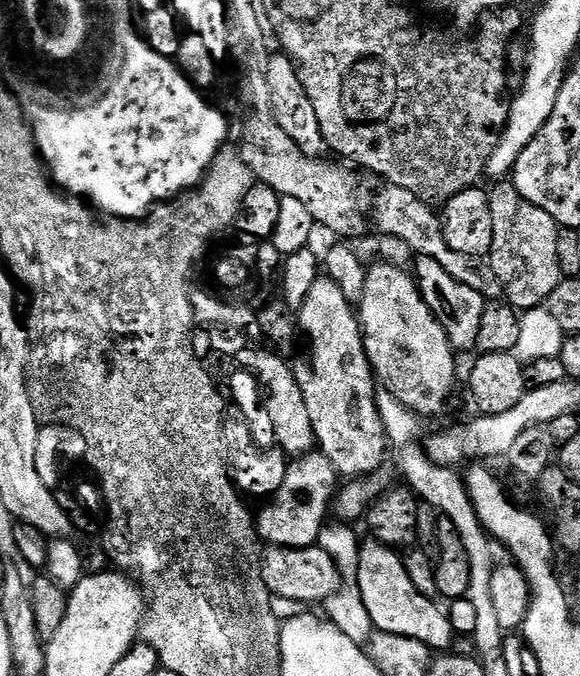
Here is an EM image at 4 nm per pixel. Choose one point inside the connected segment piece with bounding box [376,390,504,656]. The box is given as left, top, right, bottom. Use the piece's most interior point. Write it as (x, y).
(443, 488)

